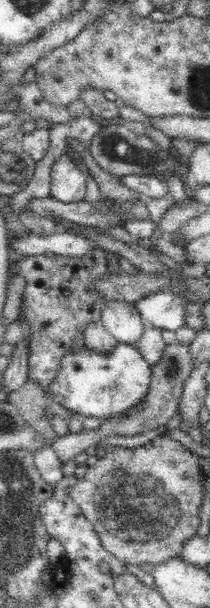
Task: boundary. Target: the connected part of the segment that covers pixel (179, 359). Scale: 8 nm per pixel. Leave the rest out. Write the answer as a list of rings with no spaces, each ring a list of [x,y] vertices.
[[[175,340],[172,344],[165,344],[162,356],[151,365],[151,379],[150,386],[148,386],[148,392],[144,396],[144,400],[138,401],[128,410],[121,412],[112,418],[112,415],[99,419],[99,426],[95,429],[85,429],[76,433],[68,433],[57,437],[56,442],[51,445],[56,449],[58,458],[66,462],[77,454],[80,454],[82,450],[86,451],[90,446],[97,446],[100,442],[106,438],[114,438],[116,436],[138,436],[138,434],[144,434],[150,430],[158,430],[160,427],[166,426],[179,410],[180,401],[184,391],[186,380],[190,378],[194,370],[194,357],[190,353],[190,347],[188,345],[180,343]]]

